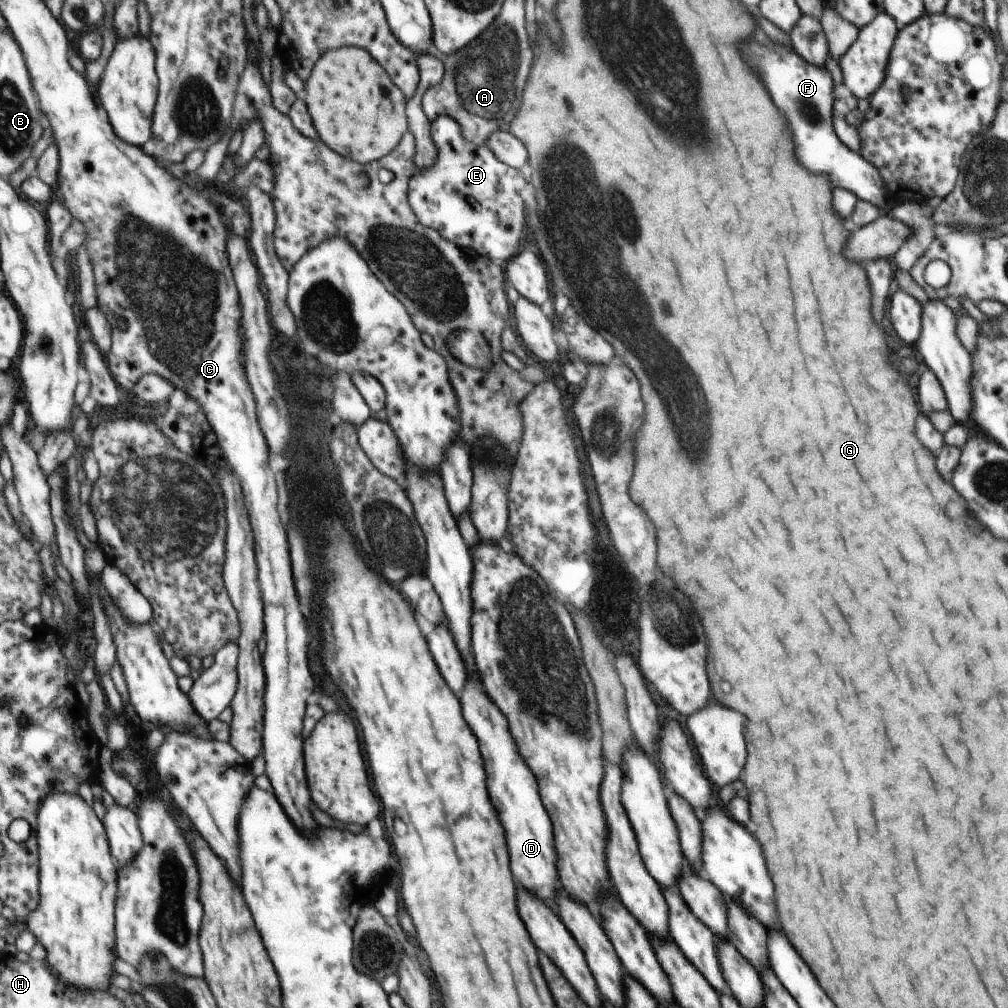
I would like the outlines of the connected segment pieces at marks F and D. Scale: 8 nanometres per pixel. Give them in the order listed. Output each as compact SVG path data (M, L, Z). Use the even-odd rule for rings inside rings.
M747 42L741 46L743 60L755 70L755 74L763 80L767 92L771 92L771 100L783 116L787 116L787 124L793 132L795 140L795 156L803 168L813 174L829 177L834 187L849 189L859 200L867 201L878 208L881 215L887 215L894 204L886 198L881 173L865 160L861 153L849 150L833 134L831 128L831 78L825 67L807 64L800 56L793 54L789 48L777 46L771 50L767 44Z
M479 679L467 680L463 696L459 696L459 700L463 700L463 716L467 716L467 724L475 728L475 736L479 736L479 744L483 744L483 760L487 760L487 788L491 788L491 800L499 804L503 824L507 824L507 840L511 840L511 872L515 872L515 882L547 902L553 898L557 886L552 824L549 824L547 811L539 802L538 784L521 760L503 714L489 698Z

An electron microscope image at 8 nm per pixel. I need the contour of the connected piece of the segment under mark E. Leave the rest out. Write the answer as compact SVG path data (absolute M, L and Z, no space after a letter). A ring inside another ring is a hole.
M449 115L439 116L430 122L430 135L436 146L434 163L413 174L406 192L414 215L423 226L437 230L453 244L503 266L515 256L521 232L525 228L523 202L519 198L519 188L525 186L523 172L499 162L487 146L475 146L468 141L462 135L459 125Z

